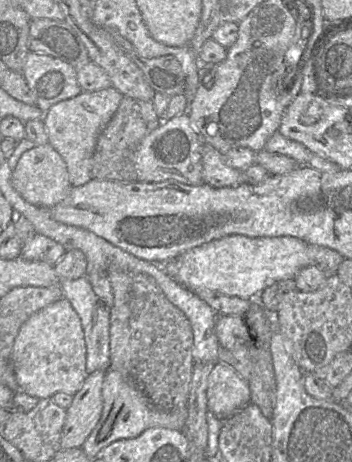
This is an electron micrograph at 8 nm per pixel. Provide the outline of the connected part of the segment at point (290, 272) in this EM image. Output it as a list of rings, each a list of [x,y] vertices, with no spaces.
[[[230,235],[192,248],[176,260],[177,280],[190,291],[206,289],[226,296],[252,300],[267,287],[281,280],[295,278],[304,267],[315,265],[315,254],[323,246],[310,245],[300,239],[282,237],[251,238]]]

